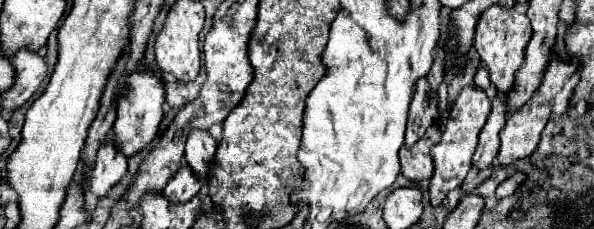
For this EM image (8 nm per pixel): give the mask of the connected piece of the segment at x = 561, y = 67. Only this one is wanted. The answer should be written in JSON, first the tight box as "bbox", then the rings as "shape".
{"bbox":[498,53,578,165],"shape":[[[550,53],[548,69],[544,71],[544,77],[542,77],[540,87],[538,87],[536,93],[530,97],[530,101],[506,121],[504,129],[500,131],[498,161],[500,161],[502,165],[510,165],[510,163],[514,163],[514,161],[518,161],[518,159],[524,159],[524,157],[528,157],[528,155],[536,149],[536,145],[538,145],[538,141],[540,141],[540,133],[542,133],[542,129],[546,127],[546,123],[548,123],[548,119],[550,119],[550,113],[552,113],[552,99],[554,99],[554,95],[562,89],[566,77],[570,77],[570,75],[576,71],[576,67],[578,67],[576,61],[562,61],[562,59],[558,59],[554,53]]]}

